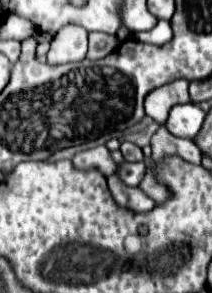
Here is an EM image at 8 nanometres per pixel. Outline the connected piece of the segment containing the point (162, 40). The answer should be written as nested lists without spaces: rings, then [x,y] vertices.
[[[159,20],[157,26],[153,30],[147,30],[147,32],[137,32],[135,38],[139,42],[145,42],[145,44],[153,44],[153,46],[163,46],[167,42],[171,42],[173,38],[173,30],[171,30],[171,24],[167,20]]]

